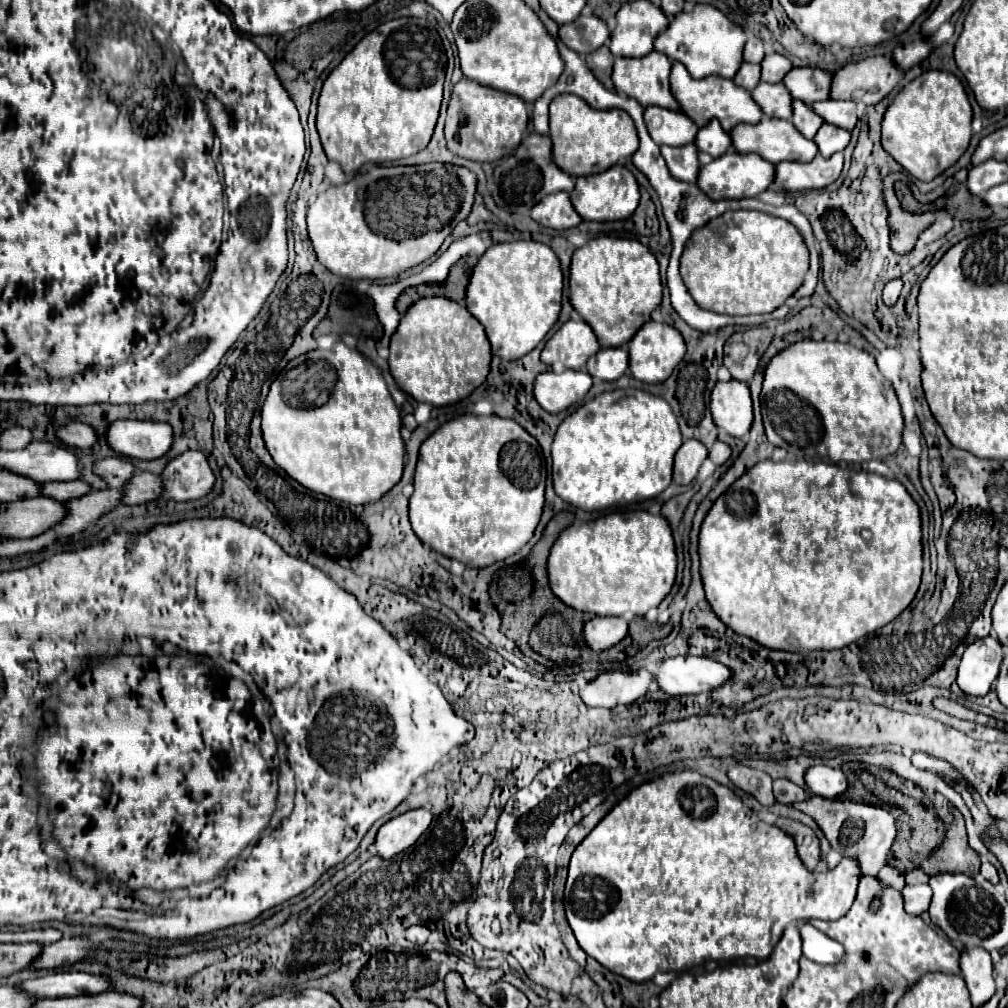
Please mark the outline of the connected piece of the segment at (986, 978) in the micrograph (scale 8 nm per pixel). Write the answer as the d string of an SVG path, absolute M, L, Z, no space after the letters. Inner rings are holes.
M965 946L961 950L959 966L973 1006L981 1006L995 994L995 974L989 952L979 946Z

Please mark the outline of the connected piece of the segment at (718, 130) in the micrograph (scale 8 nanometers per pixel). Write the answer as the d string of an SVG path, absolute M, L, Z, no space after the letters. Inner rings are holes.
M709 122L709 126L703 126L695 138L695 144L701 152L707 152L713 158L723 156L731 146L731 136L721 128L719 122Z

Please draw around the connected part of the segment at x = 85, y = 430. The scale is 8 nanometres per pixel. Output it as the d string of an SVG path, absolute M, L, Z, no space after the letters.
M71 422L63 428L59 428L57 434L65 446L73 446L73 448L91 448L99 442L97 430L83 422Z

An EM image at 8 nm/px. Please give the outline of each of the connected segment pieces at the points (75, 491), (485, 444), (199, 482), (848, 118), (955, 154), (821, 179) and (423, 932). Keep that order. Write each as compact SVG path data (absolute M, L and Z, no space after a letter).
M77 480L77 482L47 482L47 484L41 484L41 488L43 488L43 496L55 498L59 502L75 500L75 498L81 498L81 496L91 492L91 486L83 480Z
M459 416L437 428L421 446L415 470L415 492L409 500L409 520L423 544L455 558L469 568L485 568L519 552L539 524L545 504L545 482L541 478L541 446L515 420L501 416Z
M187 450L167 464L165 472L165 496L187 502L207 496L215 488L215 474L199 450Z
M825 100L815 102L813 110L827 122L845 130L853 130L857 124L857 104L845 100Z
M927 70L909 82L889 104L883 118L883 148L915 178L933 180L969 148L973 110L961 80L945 70Z
M843 152L823 158L817 154L811 162L781 162L777 164L775 182L781 184L787 192L815 190L833 184L843 170Z
M416 924L408 927L405 931L406 939L414 944L423 945L427 942L431 930L423 924Z

